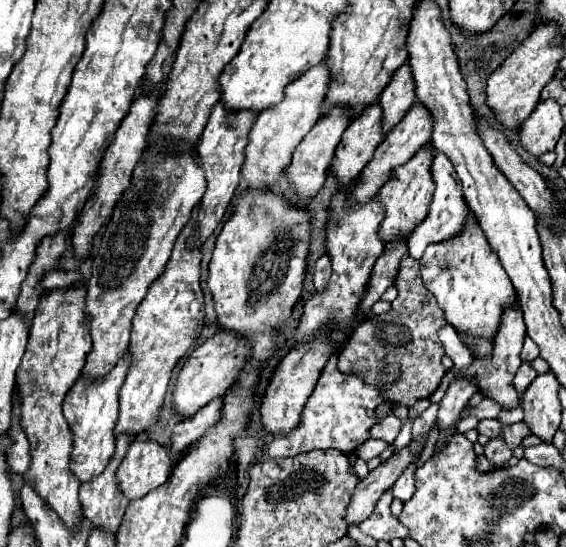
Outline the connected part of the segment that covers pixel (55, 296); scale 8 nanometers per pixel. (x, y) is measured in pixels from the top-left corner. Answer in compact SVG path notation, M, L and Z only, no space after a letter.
M80 284L68 292L50 290L42 296L42 302L32 320L32 330L26 346L26 354L16 372L16 390L22 402L22 428L28 436L32 450L32 466L24 472L24 482L32 484L40 498L64 520L70 530L80 530L84 514L78 500L78 478L70 472L72 432L62 414L62 402L72 382L80 376L86 364L86 356L92 348L88 326L84 324L86 286Z

